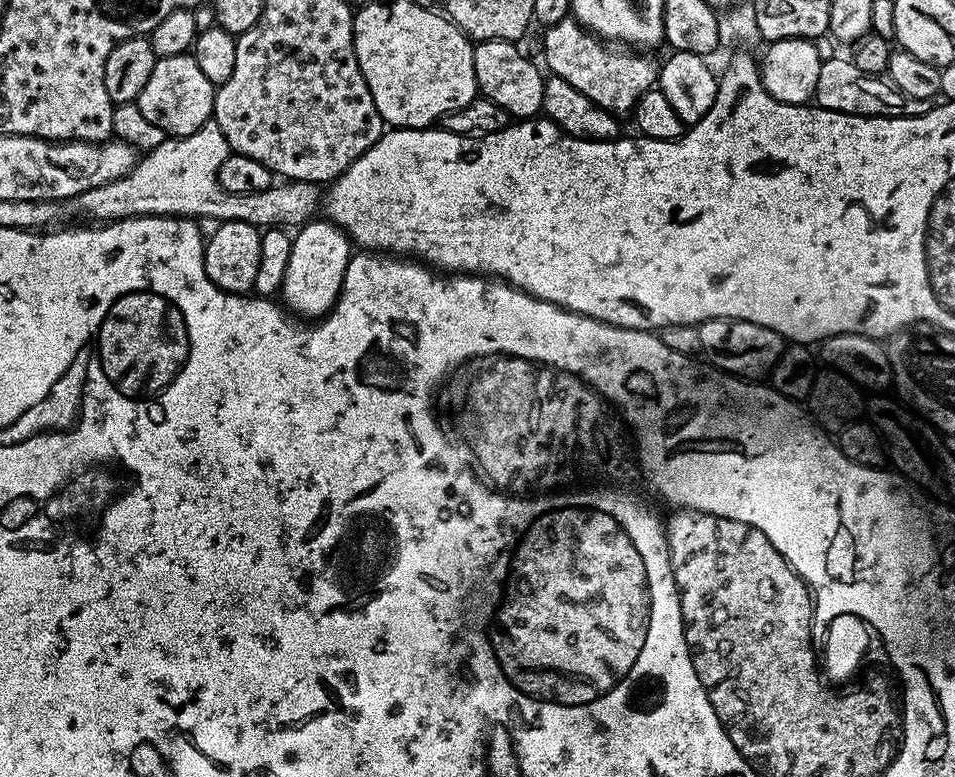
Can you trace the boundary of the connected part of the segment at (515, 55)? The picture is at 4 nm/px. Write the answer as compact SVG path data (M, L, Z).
M482 40L473 47L476 87L483 99L502 106L512 118L532 118L544 107L545 73L536 69L528 56L523 56L510 40Z

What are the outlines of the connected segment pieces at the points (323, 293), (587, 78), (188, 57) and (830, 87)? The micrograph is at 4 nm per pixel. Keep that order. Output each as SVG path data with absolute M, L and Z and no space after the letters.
M313 218L299 225L291 237L290 258L279 295L289 313L300 318L323 318L340 297L346 266L354 255L354 245L337 224L327 218Z
M575 18L547 25L543 32L544 60L549 68L547 71L570 82L574 90L586 94L592 102L602 106L607 112L631 113L642 98L642 94L657 83L658 64L648 57L651 55L605 42L587 28L582 28Z
M176 52L172 56L162 56L157 59L146 86L142 86L142 94L135 104L142 110L144 117L154 126L162 126L169 137L189 136L194 134L207 122L213 119L216 111L217 85L202 74L195 55L188 52Z
M840 56L834 57L833 60L825 59L821 63L814 104L818 108L855 116L921 116L934 106L932 100L902 95L887 79L866 74L858 70L851 58L844 57L843 60Z

